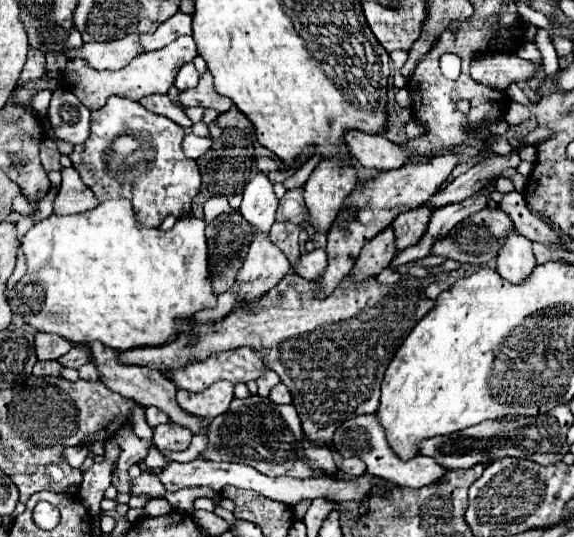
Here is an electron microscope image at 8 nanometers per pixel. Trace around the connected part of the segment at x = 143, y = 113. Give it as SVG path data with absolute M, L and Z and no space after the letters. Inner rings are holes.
M113 95L101 109L91 113L91 137L85 143L75 145L69 157L83 183L95 193L99 203L121 197L131 199L137 219L145 227L159 227L167 215L173 215L177 219L187 217L191 211L191 201L201 187L197 163L193 159L187 159L181 151L183 135L183 129L171 119L149 113L145 107L131 99ZM119 135L131 135L139 141L145 141L147 137L147 143L151 145L151 159L141 161L139 165L127 165L121 161L121 157L111 149L113 141Z

